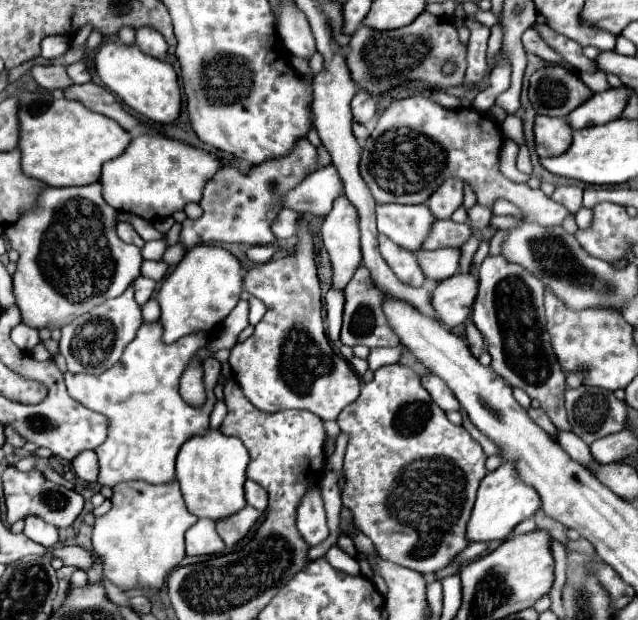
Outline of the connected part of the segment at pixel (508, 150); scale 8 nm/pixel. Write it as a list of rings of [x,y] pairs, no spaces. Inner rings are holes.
[[[507,139],[503,142],[500,150],[500,171],[505,176],[512,176],[514,182],[528,181],[530,176],[521,173],[516,166],[517,152],[519,150],[518,145],[515,145],[515,141]]]

